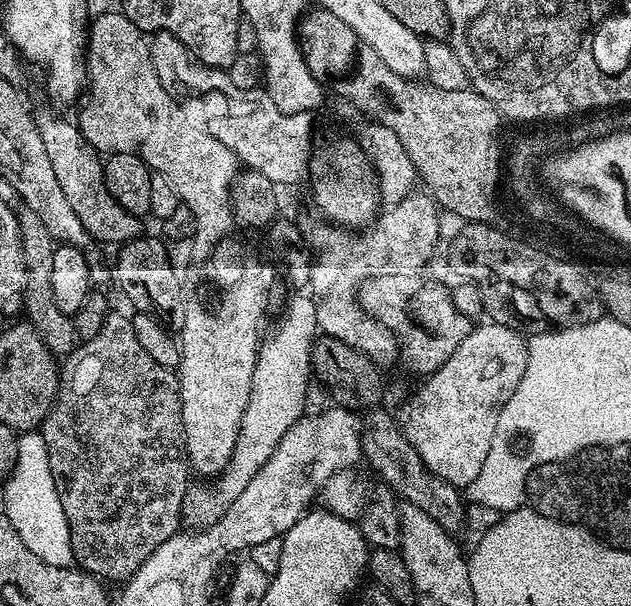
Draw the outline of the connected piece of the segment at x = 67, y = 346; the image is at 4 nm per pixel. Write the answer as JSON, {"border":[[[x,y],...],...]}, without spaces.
{"border":[[[21,207],[16,210],[16,217],[21,227],[23,259],[26,263],[28,289],[25,292],[24,316],[28,324],[35,327],[35,331],[43,339],[43,343],[58,358],[64,359],[74,353],[79,344],[79,338],[73,326],[72,316],[59,311],[55,299],[51,295],[51,255],[55,248],[53,236],[43,227],[43,219],[35,211]]]}

